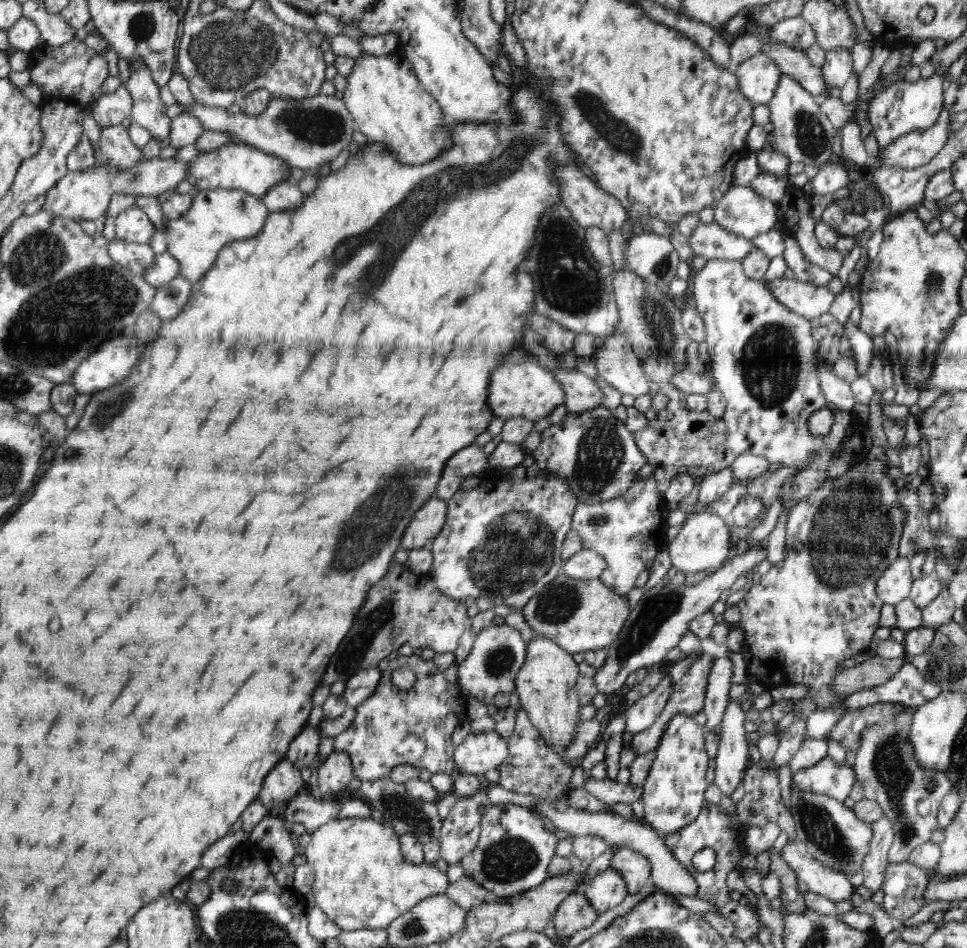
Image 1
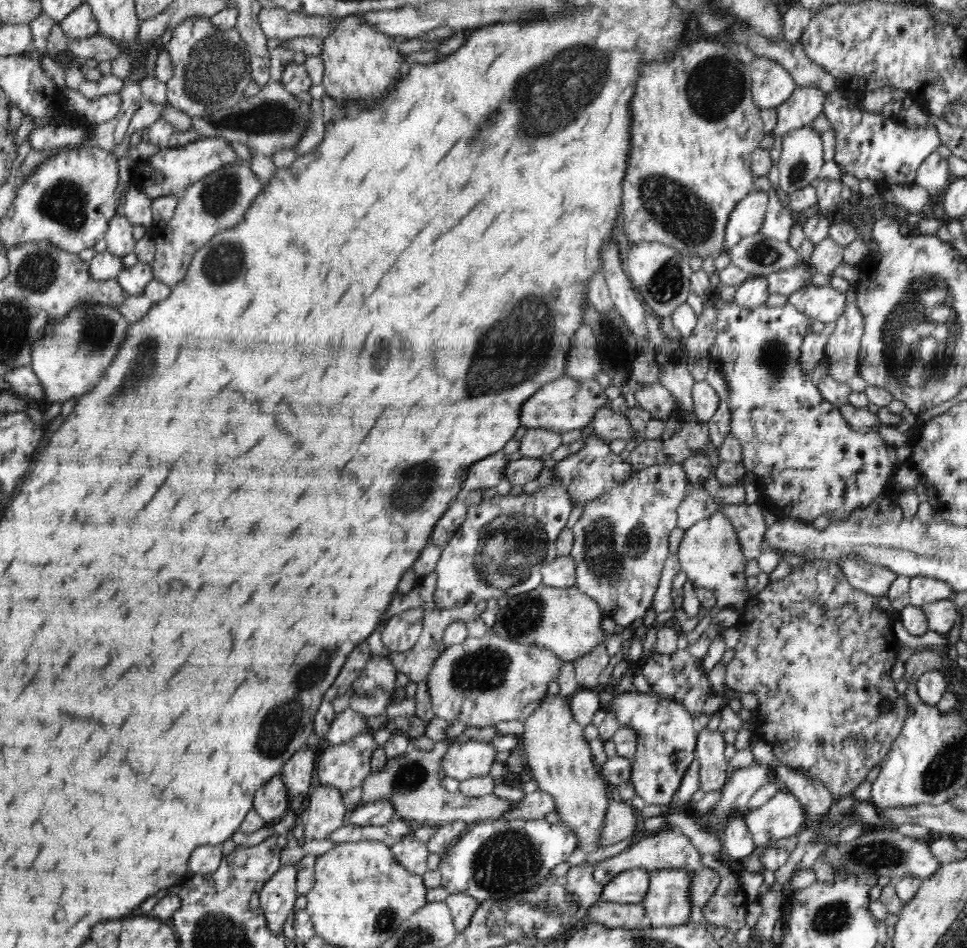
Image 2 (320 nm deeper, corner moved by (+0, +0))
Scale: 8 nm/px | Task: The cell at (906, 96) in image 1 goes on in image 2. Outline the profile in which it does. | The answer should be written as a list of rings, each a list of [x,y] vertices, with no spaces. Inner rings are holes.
[[[837,91],[826,94],[823,115],[828,119],[836,138],[834,161],[843,175],[852,174],[859,181],[867,178],[876,185],[884,181],[891,185],[912,185],[922,162],[943,144],[933,124],[917,129],[906,127],[896,118],[866,112],[860,103],[847,101]]]

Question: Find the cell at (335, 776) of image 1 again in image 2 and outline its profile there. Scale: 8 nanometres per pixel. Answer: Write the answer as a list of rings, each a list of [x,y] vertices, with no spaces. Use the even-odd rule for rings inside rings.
[[[315,783],[300,816],[299,834],[308,840],[328,838],[344,824],[344,800],[337,788]]]

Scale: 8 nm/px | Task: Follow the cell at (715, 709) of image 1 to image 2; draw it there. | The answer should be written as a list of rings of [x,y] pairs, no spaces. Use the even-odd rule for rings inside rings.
[[[703,728],[698,732],[695,750],[700,768],[701,791],[720,791],[729,778],[726,757],[724,757],[724,737],[718,731]]]

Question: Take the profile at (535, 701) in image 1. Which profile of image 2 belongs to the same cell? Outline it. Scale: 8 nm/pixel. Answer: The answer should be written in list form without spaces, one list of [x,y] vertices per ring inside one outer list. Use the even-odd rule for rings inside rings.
[[[544,694],[540,706],[532,712],[530,718],[524,720],[524,732],[520,737],[520,745],[527,758],[527,770],[531,780],[538,783],[540,791],[547,792],[555,802],[556,814],[560,822],[564,823],[577,838],[577,844],[582,846],[586,854],[598,849],[600,832],[604,826],[604,816],[608,810],[610,798],[606,793],[607,784],[604,784],[601,775],[594,767],[593,756],[589,741],[585,739],[584,727],[580,726],[571,713],[569,701],[563,696]]]

